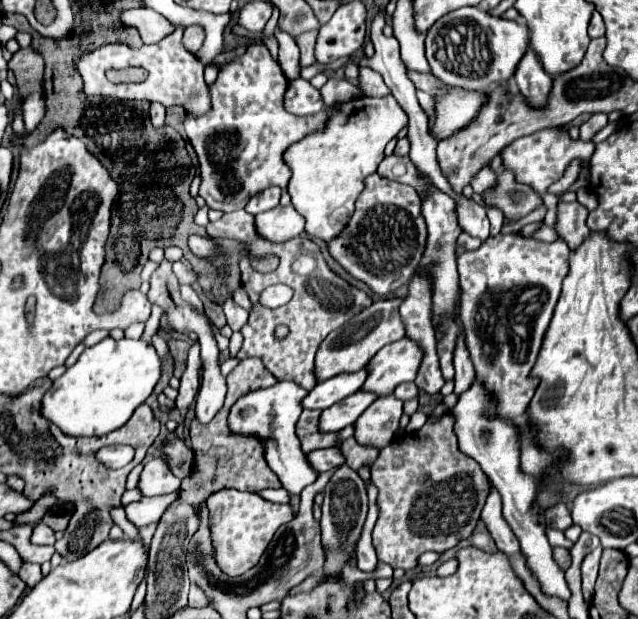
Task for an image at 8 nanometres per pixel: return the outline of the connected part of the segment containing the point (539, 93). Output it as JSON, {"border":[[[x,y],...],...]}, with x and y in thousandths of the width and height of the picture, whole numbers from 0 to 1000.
{"border":[[[829,81],[823,87],[823,97],[817,97],[807,116],[807,132],[832,174],[851,174],[857,168],[867,132],[861,129],[861,123],[854,123],[848,103],[842,103],[835,81]]]}

